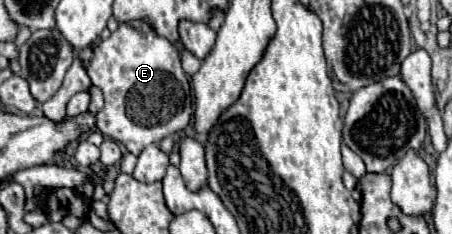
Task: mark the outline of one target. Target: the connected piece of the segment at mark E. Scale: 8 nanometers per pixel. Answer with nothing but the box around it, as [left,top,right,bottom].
[79,22,193,156]

